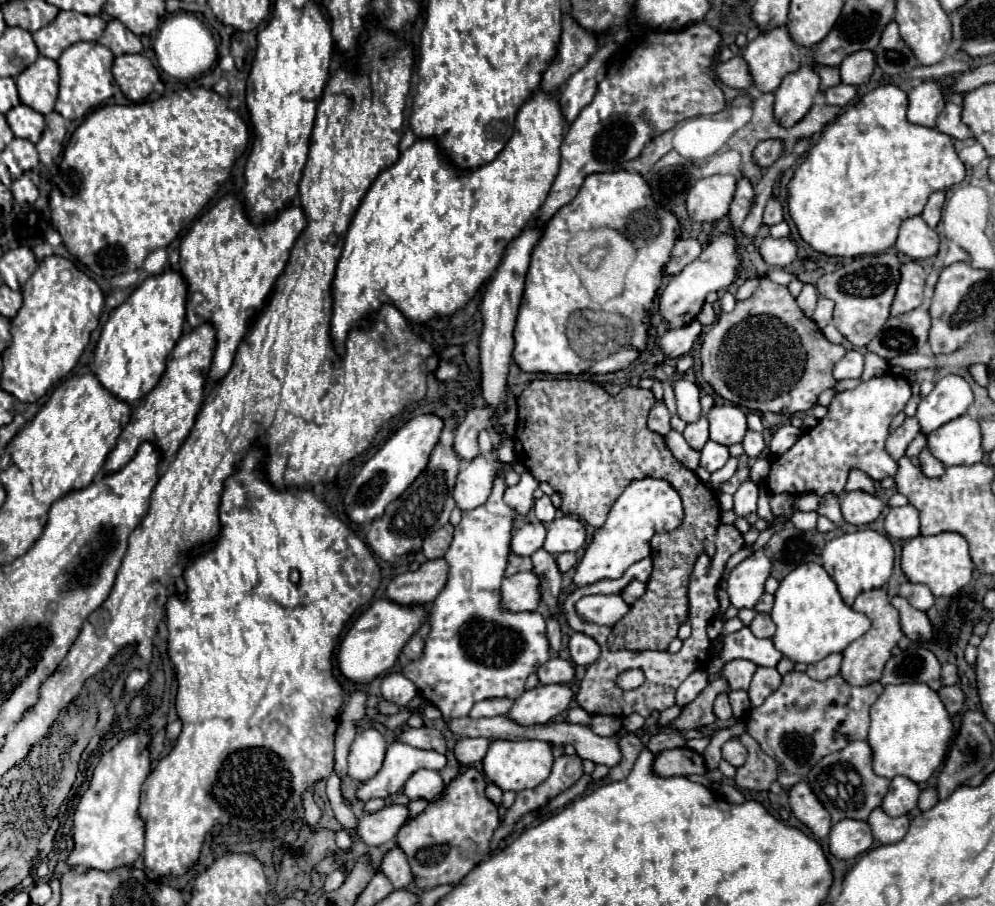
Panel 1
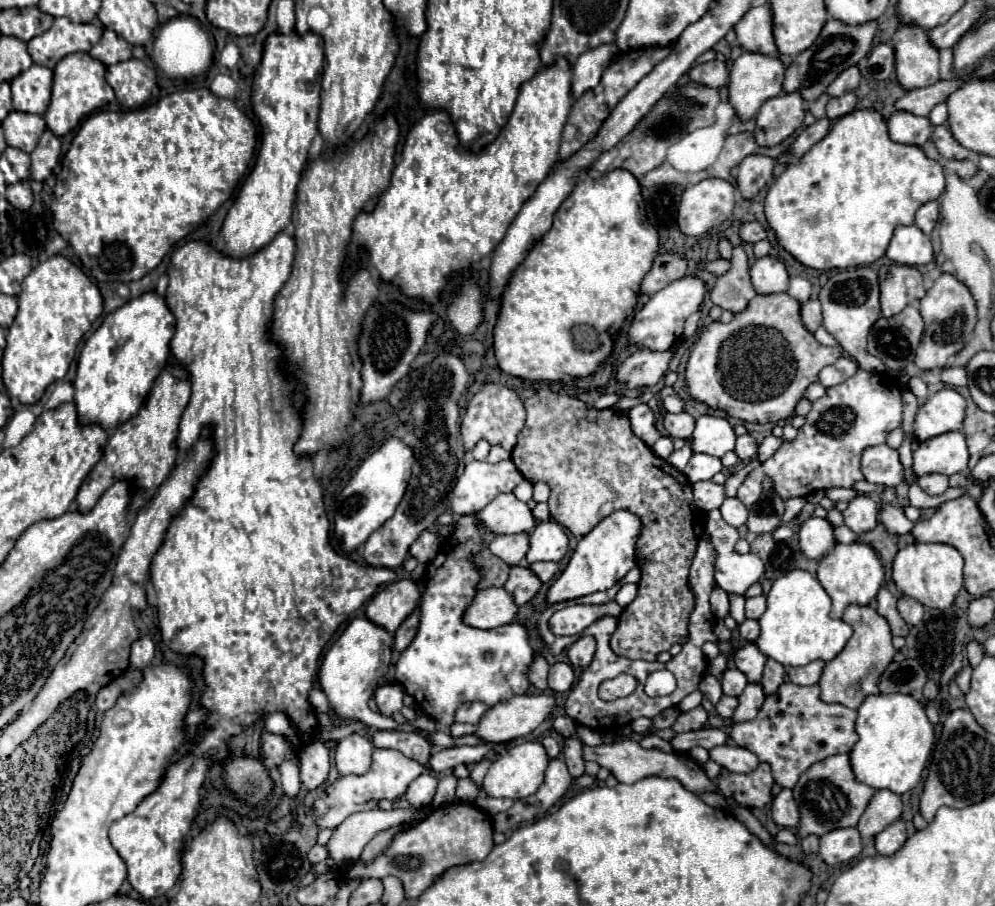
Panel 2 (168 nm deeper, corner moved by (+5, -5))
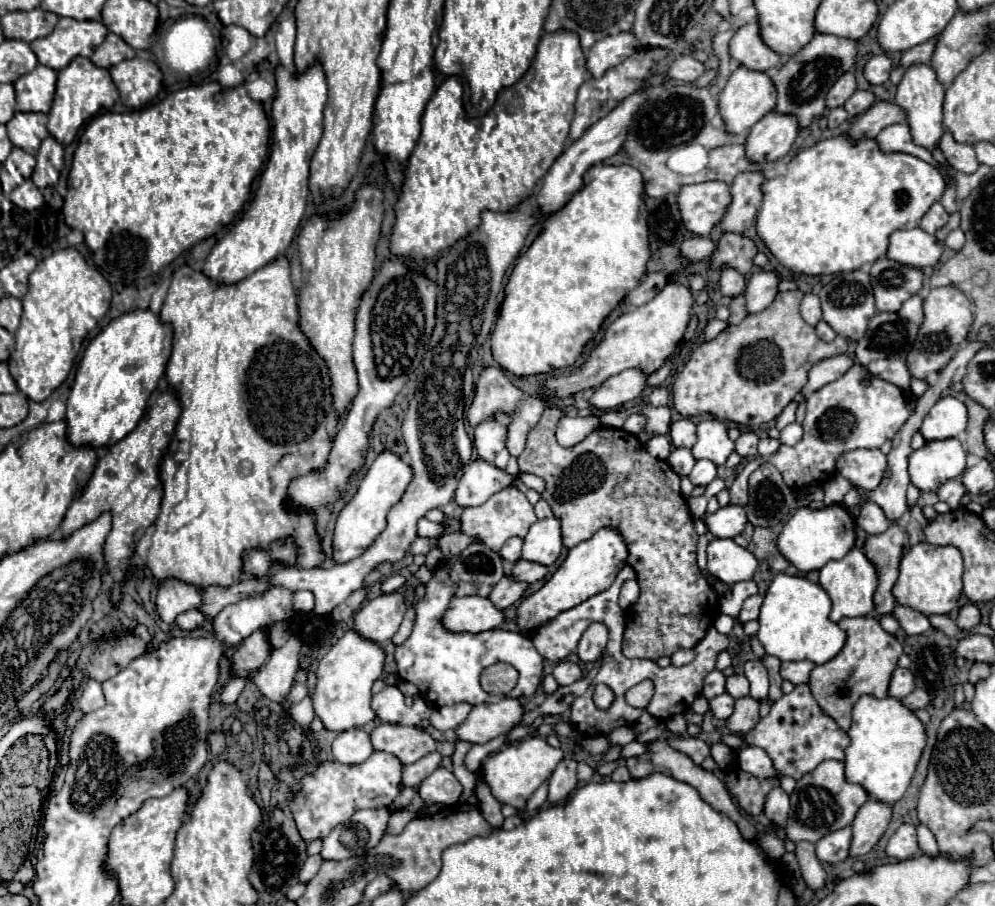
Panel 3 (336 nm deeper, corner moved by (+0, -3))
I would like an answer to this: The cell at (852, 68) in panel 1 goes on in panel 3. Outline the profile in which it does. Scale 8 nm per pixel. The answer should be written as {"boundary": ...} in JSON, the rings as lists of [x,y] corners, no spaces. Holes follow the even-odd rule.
{"boundary":[[[846,72],[842,74],[836,84],[830,88],[828,92],[828,98],[826,98],[826,106],[828,108],[838,108],[838,106],[844,106],[844,102],[856,92],[856,78],[852,72]]]}

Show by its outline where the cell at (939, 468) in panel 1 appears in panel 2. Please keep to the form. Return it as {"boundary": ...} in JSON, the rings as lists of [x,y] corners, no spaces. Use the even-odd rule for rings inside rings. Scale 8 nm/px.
{"boundary":[[[943,474],[919,476],[919,478],[917,478],[917,482],[919,482],[919,486],[921,486],[927,494],[931,494],[931,496],[943,494],[943,492],[949,488],[949,484],[947,484],[947,476],[943,476]]]}

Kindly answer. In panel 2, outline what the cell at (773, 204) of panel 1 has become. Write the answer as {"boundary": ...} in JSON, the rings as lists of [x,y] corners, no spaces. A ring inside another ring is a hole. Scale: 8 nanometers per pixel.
{"boundary":[[[747,222],[743,224],[741,232],[739,232],[739,238],[743,244],[755,244],[759,240],[763,240],[767,236],[767,232],[763,230],[763,226],[759,222]]]}

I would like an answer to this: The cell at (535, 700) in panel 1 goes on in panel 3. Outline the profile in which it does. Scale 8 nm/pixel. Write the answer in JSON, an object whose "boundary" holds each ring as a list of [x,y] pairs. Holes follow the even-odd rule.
{"boundary":[[[504,698],[496,704],[478,704],[464,724],[456,728],[460,740],[472,744],[486,744],[500,734],[508,734],[522,722],[524,706],[516,698]]]}

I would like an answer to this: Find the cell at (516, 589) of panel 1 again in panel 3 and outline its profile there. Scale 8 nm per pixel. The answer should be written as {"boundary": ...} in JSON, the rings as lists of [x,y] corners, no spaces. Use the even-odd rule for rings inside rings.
{"boundary":[[[464,596],[454,598],[446,610],[444,626],[452,632],[484,632],[494,630],[506,620],[504,610],[494,606],[490,598]]]}

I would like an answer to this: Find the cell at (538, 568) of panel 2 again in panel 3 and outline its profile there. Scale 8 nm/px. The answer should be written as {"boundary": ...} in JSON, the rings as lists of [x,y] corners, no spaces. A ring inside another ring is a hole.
{"boundary":[[[518,560],[512,570],[512,576],[516,580],[528,582],[528,584],[542,580],[546,574],[548,574],[548,568],[544,564],[536,564],[536,562],[528,562],[528,560]]]}

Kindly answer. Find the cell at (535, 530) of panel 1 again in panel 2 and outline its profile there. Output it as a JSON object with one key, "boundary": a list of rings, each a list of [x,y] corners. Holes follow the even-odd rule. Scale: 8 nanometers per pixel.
{"boundary":[[[527,534],[495,536],[487,548],[509,566],[517,566],[517,562],[521,562],[529,550],[529,536]]]}

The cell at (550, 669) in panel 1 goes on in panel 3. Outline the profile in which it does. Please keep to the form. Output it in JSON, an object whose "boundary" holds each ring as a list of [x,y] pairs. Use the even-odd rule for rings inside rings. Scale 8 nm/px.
{"boundary":[[[570,660],[558,662],[552,674],[554,674],[554,678],[556,678],[556,682],[558,682],[560,686],[570,686],[570,684],[574,684],[576,680],[582,678],[580,666],[578,666],[576,662],[570,662]]]}

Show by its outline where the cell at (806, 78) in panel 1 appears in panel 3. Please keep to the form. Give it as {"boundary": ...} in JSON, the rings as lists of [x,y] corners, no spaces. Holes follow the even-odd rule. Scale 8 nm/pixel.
{"boundary":[[[776,110],[760,118],[746,138],[746,156],[752,162],[772,162],[788,154],[798,136],[798,118],[794,114],[780,114]]]}

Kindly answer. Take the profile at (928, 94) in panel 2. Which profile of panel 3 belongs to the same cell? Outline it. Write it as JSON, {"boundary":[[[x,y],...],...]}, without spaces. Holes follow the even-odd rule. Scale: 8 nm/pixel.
{"boundary":[[[880,100],[866,114],[856,118],[852,128],[848,130],[848,136],[852,136],[852,138],[864,138],[864,136],[876,138],[882,128],[896,124],[896,122],[904,122],[904,120],[906,120],[904,108],[900,108],[896,102]]]}

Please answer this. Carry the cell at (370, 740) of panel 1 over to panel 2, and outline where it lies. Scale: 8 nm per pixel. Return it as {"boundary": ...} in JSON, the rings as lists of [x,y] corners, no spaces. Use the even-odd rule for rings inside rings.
{"boundary":[[[349,734],[339,740],[335,750],[335,766],[341,776],[347,774],[365,774],[371,766],[373,744],[361,734]]]}

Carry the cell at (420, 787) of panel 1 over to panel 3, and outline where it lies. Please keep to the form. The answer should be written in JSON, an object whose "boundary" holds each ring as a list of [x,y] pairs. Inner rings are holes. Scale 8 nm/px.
{"boundary":[[[438,768],[420,784],[418,794],[426,804],[456,804],[462,796],[462,784],[452,772]]]}

